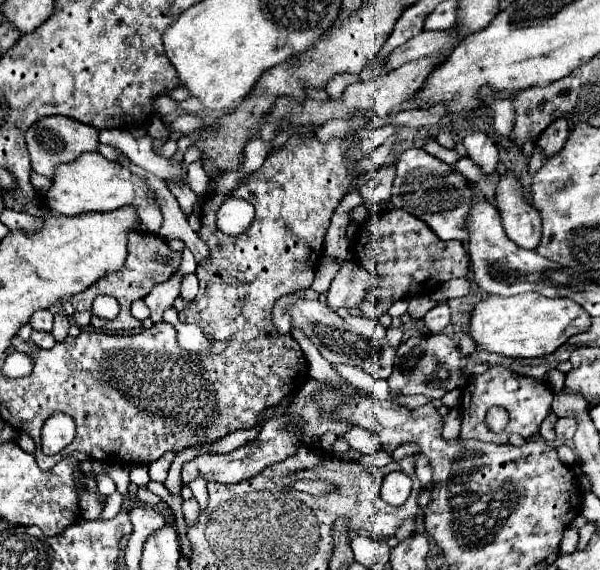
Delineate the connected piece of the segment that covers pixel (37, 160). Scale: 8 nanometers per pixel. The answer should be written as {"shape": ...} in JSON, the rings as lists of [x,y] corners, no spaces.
{"shape":[[[49,116],[49,118],[43,118],[43,120],[35,122],[27,130],[25,140],[27,140],[29,154],[31,154],[33,170],[37,174],[49,178],[49,180],[53,180],[55,168],[59,164],[73,162],[83,152],[97,152],[97,148],[99,148],[99,132],[97,132],[97,128],[93,128],[89,124],[81,124],[81,122],[65,118],[65,116]]]}

